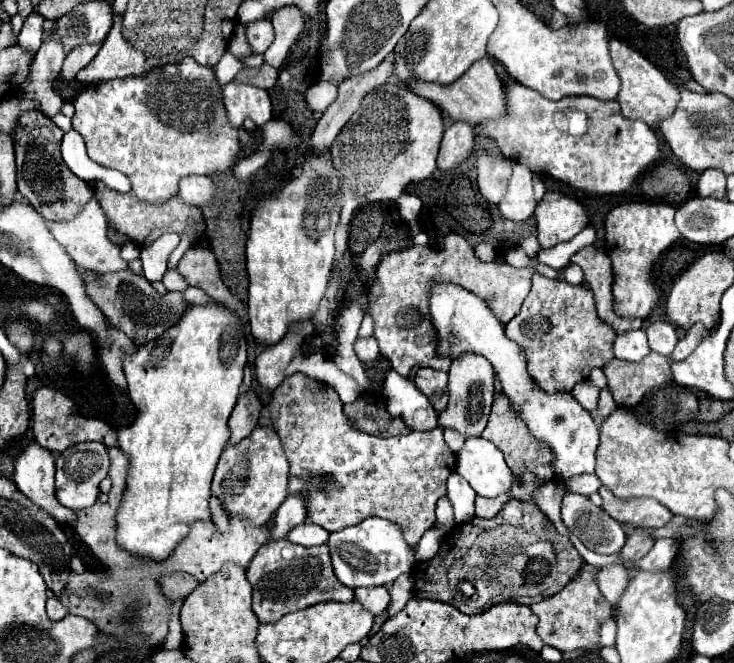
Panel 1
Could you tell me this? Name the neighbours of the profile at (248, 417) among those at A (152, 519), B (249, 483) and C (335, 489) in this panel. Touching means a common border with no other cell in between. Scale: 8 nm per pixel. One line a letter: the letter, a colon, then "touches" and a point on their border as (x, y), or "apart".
A: touches (229, 418)
B: touches (243, 438)
C: touches (259, 415)

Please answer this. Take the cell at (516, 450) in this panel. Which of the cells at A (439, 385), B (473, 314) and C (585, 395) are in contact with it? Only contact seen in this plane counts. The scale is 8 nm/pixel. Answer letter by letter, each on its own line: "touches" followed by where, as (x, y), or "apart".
A: apart
B: touches (532, 433)
C: apart

